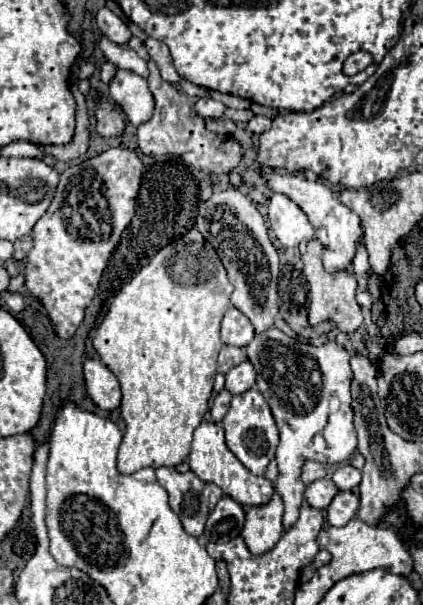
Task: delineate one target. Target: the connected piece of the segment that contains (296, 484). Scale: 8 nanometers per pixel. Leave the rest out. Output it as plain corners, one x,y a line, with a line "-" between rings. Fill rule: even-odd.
276,326
268,328
262,334
256,334
254,340
246,346
248,360
256,368
256,384
272,408
272,416
280,430
280,444
276,450
278,462
278,480
276,492
284,500
284,528
296,522
296,514
304,500
300,472
306,460
316,460
322,464
340,464
356,452
356,430
352,426
352,408
350,408
350,354
336,342
326,342
316,348
312,344
300,344
298,340
286,336
-
332,396
338,396
344,410
344,430
338,430
334,444
312,442
314,436
328,422
328,402

